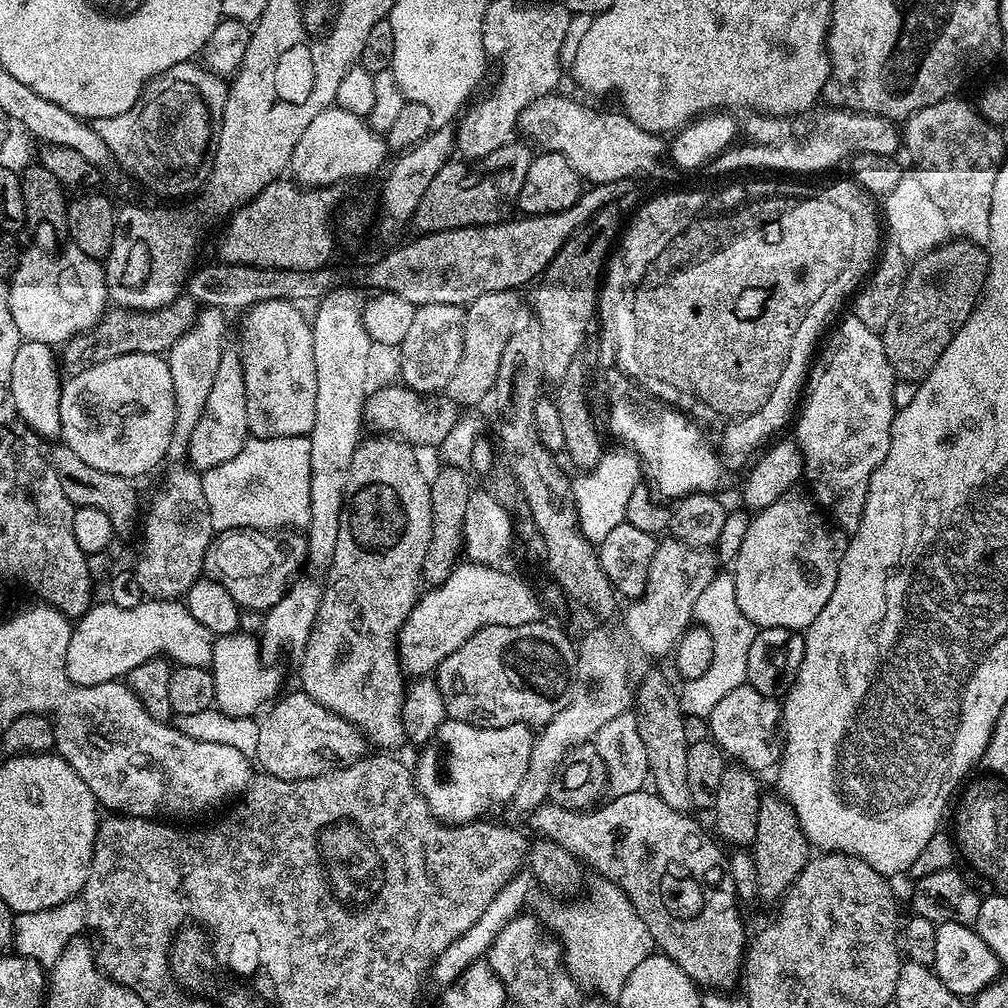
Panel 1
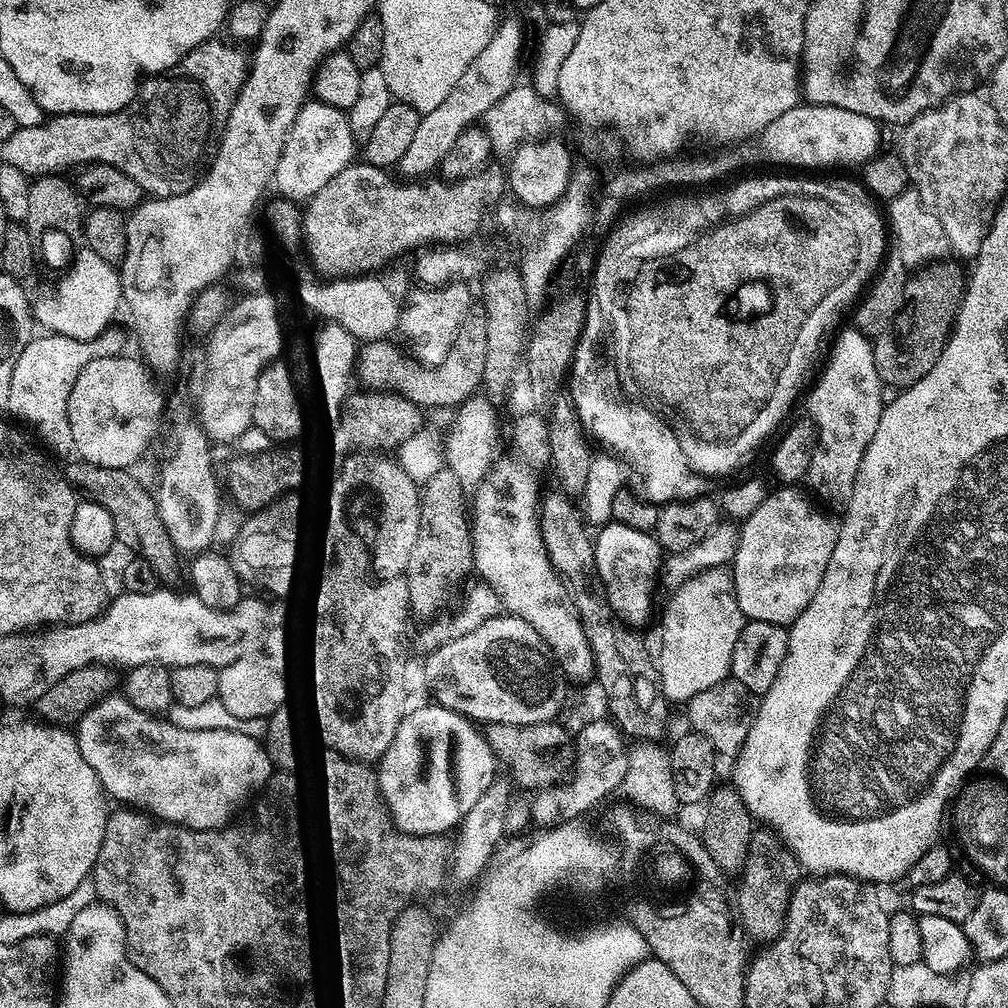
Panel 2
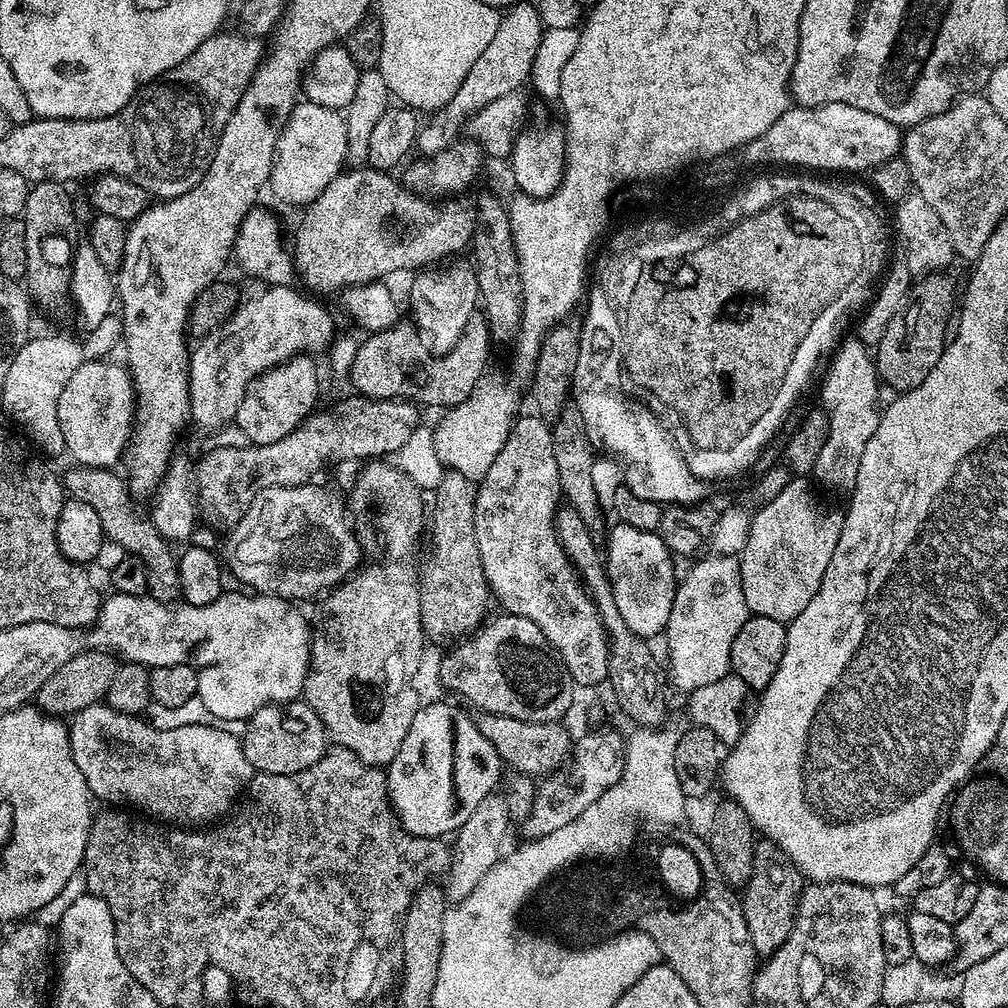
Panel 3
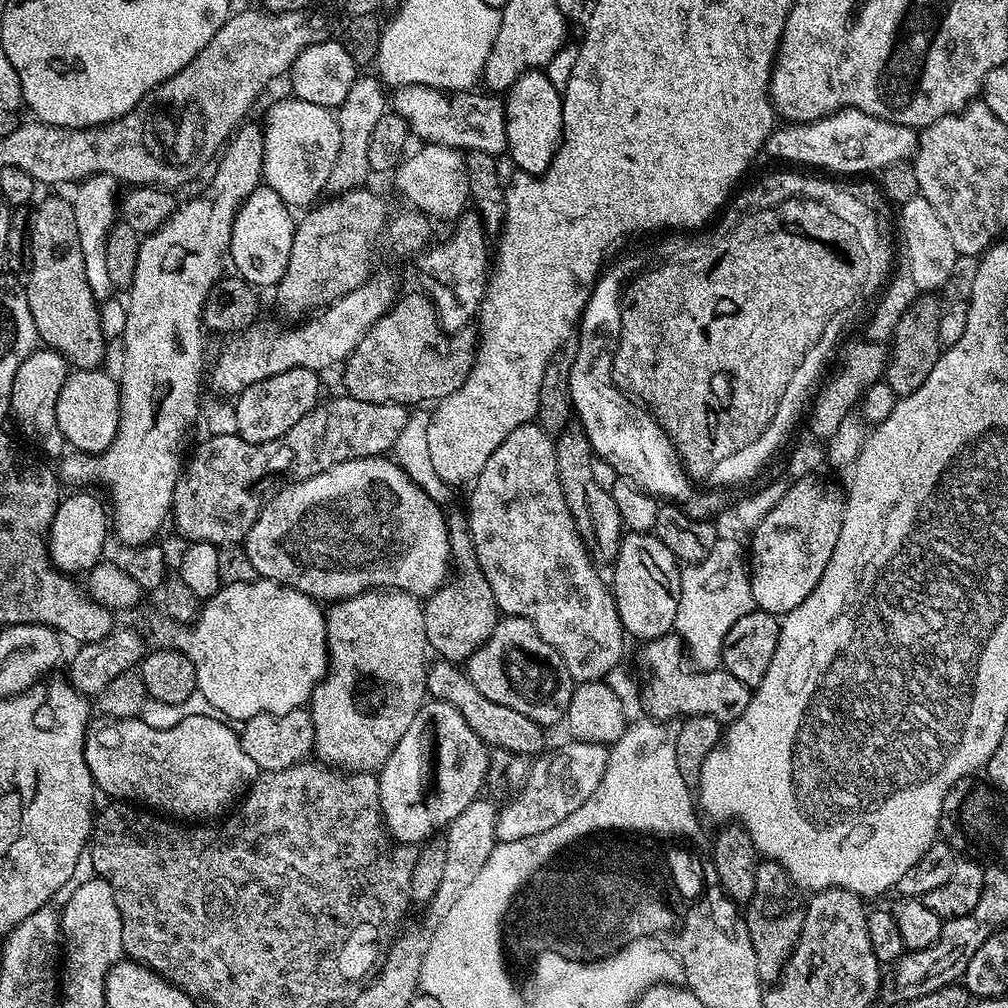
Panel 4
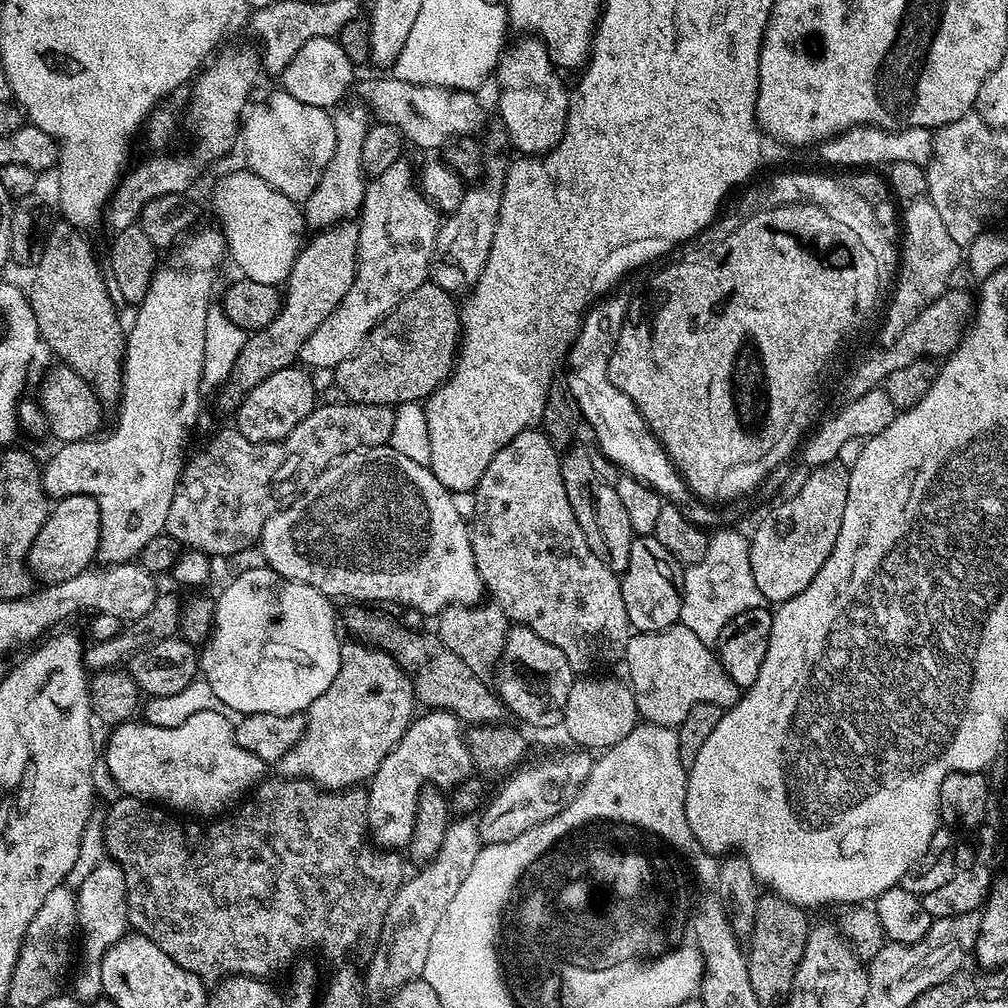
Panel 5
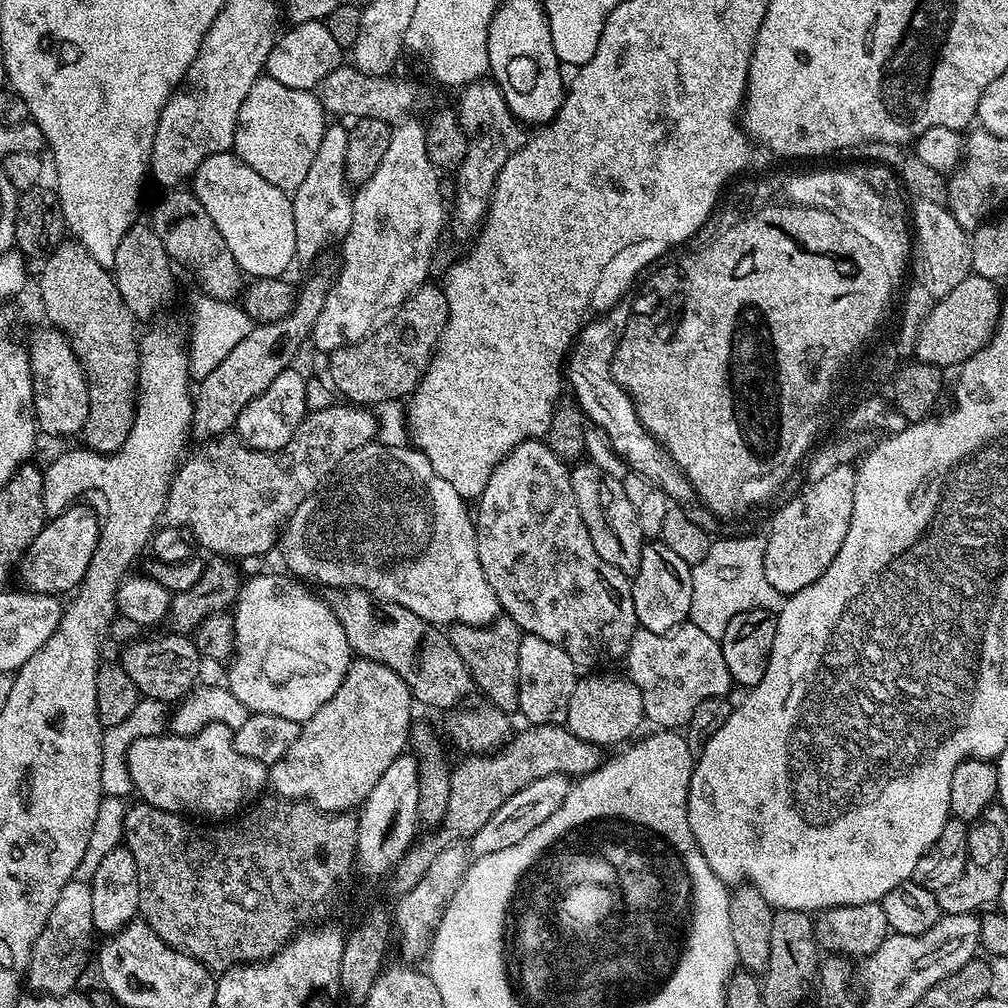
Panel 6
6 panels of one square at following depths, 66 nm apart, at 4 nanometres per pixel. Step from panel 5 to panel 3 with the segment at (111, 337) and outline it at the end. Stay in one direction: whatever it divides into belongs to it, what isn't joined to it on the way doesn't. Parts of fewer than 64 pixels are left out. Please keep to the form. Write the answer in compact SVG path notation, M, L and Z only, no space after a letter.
M41 180L31 185L24 215L26 226L26 288L31 299L36 300L44 308L60 308L66 304L66 297L72 287L72 277L67 267L60 264L51 264L44 257L44 239L47 236L60 236L63 232L72 232L76 228L76 208L72 205L72 196L67 192L63 183L55 180Z

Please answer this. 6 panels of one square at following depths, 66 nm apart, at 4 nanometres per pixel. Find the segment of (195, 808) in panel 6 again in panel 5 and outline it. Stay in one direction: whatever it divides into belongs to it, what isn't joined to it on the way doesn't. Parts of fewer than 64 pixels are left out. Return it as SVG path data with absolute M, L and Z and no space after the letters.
M194 711L182 725L170 729L147 722L115 725L114 730L109 731L112 733L108 736L108 749L105 752L103 749L102 760L121 793L143 800L145 805L159 806L188 818L198 818L201 812L216 812L216 806L228 805L228 801L234 800L236 796L230 794L230 774L232 778L236 774L240 776L240 770L236 768L244 768L244 764L234 762L244 762L243 748L236 741L233 721L228 721L229 717L223 711L210 711Z

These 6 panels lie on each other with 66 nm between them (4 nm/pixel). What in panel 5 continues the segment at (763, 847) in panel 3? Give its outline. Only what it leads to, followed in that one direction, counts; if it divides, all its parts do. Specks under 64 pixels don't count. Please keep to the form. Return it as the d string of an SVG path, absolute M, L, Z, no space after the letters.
M764 894L760 898L760 909L756 915L756 926L752 935L752 952L747 953L750 980L760 999L783 1001L792 991L794 976L802 962L802 956L808 945L809 913L800 905L790 902L785 896Z

